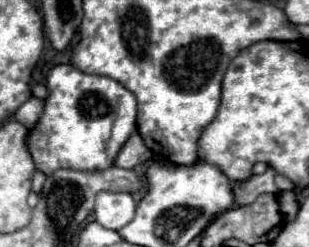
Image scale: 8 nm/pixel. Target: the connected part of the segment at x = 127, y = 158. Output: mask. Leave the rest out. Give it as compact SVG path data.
M135 132L127 140L127 144L121 148L121 152L115 160L115 166L119 166L119 168L137 168L151 158L153 158L153 152L143 144L141 136Z

